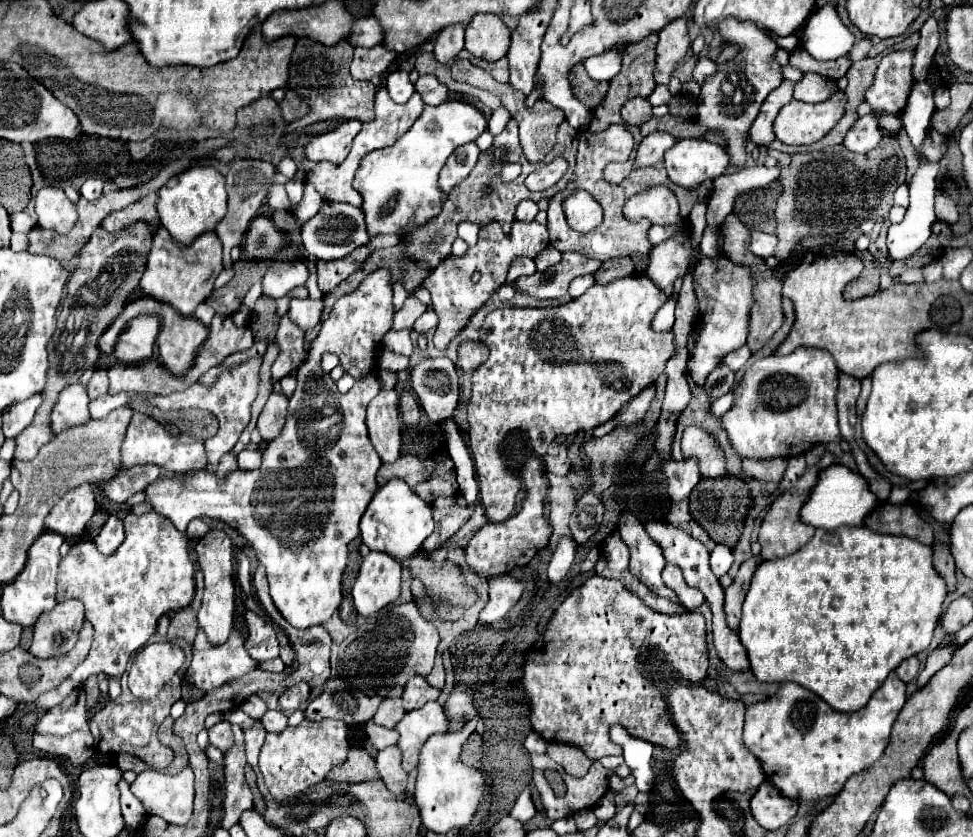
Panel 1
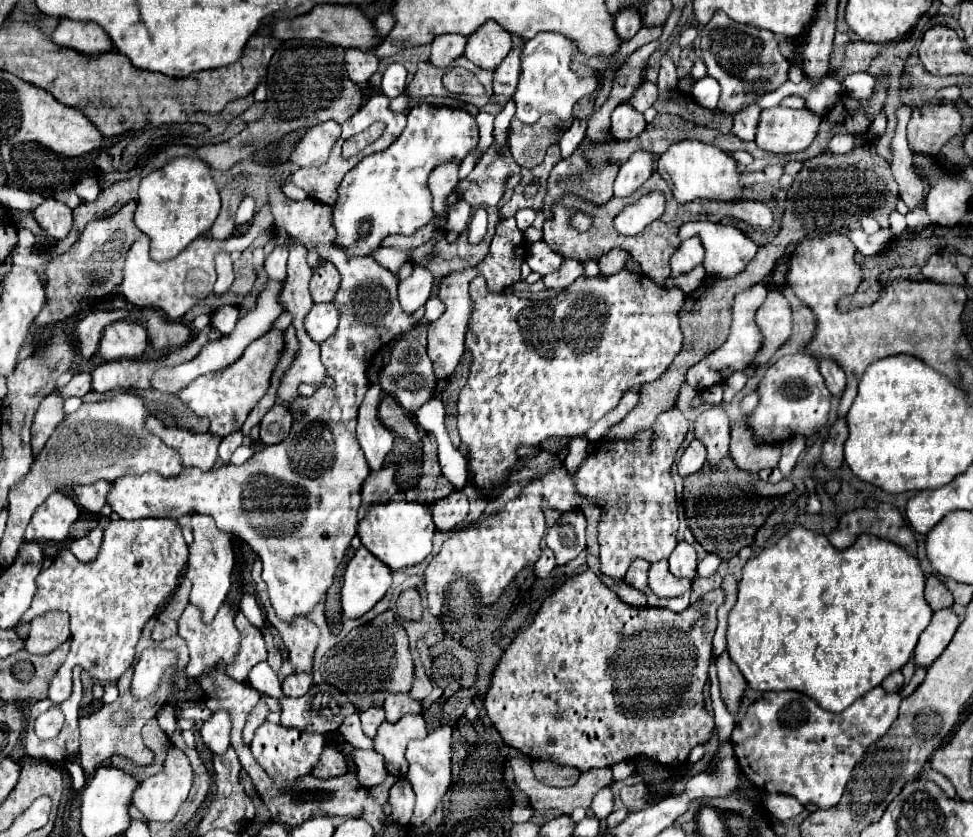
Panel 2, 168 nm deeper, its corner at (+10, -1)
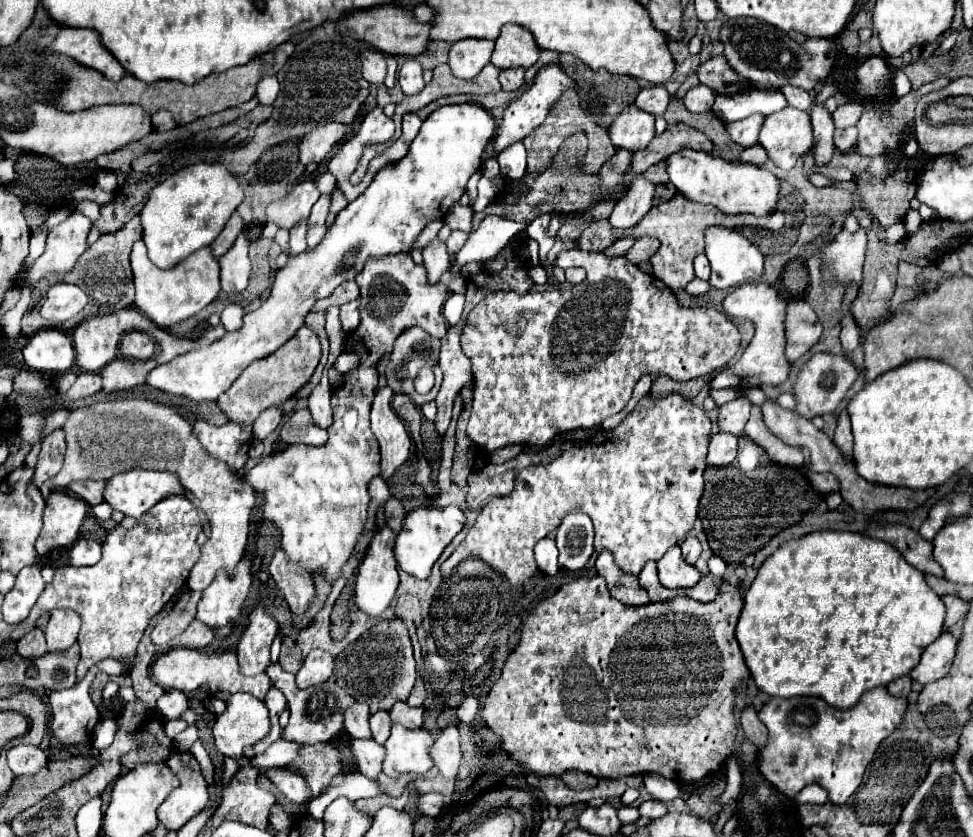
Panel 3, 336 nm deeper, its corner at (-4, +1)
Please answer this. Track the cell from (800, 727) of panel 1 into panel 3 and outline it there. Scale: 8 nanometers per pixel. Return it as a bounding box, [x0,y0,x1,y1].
[757,688,909,804]

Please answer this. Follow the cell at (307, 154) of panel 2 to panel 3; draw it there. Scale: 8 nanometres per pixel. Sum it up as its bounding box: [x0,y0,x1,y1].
[299,122,345,164]

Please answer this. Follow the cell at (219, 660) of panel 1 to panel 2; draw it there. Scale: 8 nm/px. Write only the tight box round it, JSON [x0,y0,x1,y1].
[179,602,239,678]

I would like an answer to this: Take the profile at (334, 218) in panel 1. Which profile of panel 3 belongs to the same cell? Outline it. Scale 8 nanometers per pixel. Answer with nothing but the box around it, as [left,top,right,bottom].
[413,220,443,250]

